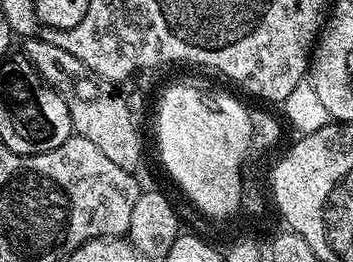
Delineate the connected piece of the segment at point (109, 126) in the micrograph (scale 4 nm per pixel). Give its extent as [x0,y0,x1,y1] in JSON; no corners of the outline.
[24,37,141,171]

